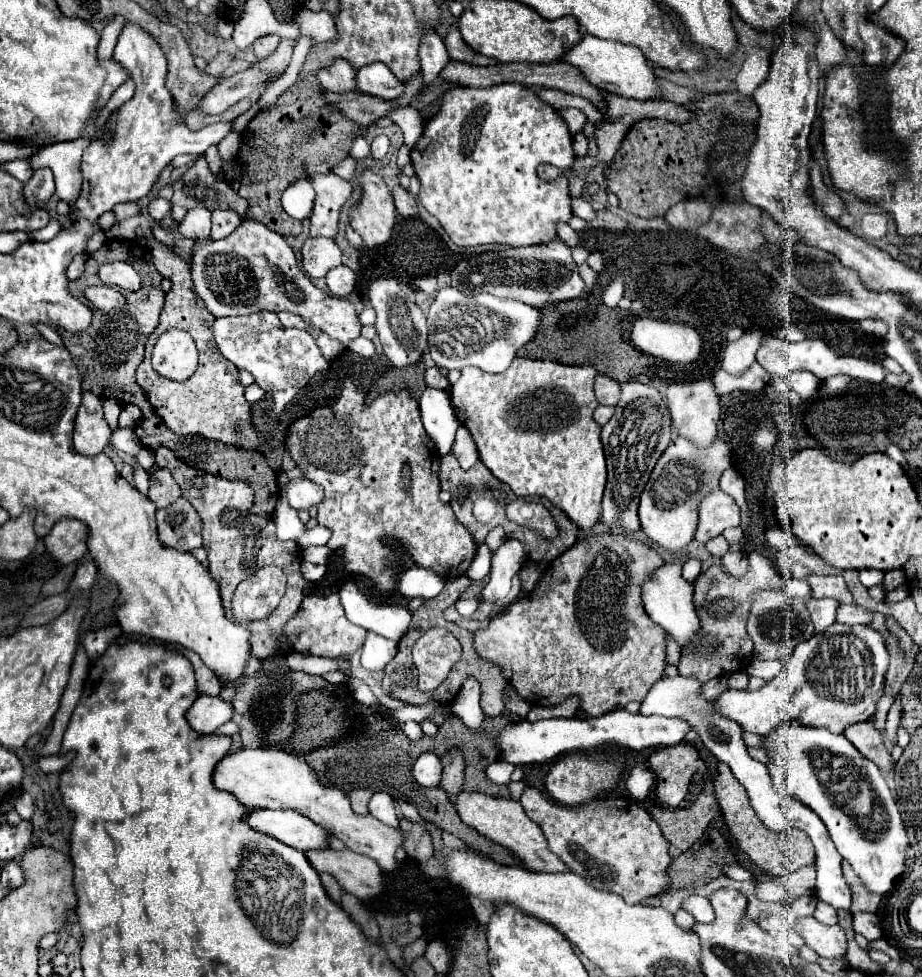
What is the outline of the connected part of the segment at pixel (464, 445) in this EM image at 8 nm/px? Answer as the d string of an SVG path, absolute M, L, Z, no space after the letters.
M465 426L457 428L457 436L455 436L455 444L453 444L451 452L455 454L455 458L459 460L463 470L469 470L479 460L477 446L475 446L475 442L473 442L473 438Z

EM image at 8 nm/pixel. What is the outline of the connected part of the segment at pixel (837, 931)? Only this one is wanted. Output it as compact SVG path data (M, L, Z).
M805 916L795 920L795 930L805 940L805 944L823 958L843 958L847 952L845 932L837 924L825 926L813 916Z

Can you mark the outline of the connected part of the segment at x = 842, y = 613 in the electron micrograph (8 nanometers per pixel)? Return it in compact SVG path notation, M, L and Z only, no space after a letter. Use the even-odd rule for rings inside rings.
M839 604L837 608L837 622L839 624L869 624L871 622L871 612L859 606L847 606L847 604Z

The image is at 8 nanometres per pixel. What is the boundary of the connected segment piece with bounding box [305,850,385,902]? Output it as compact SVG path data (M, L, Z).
M309 850L305 854L317 872L333 874L345 892L367 902L385 894L383 872L371 858L351 854L351 850Z

